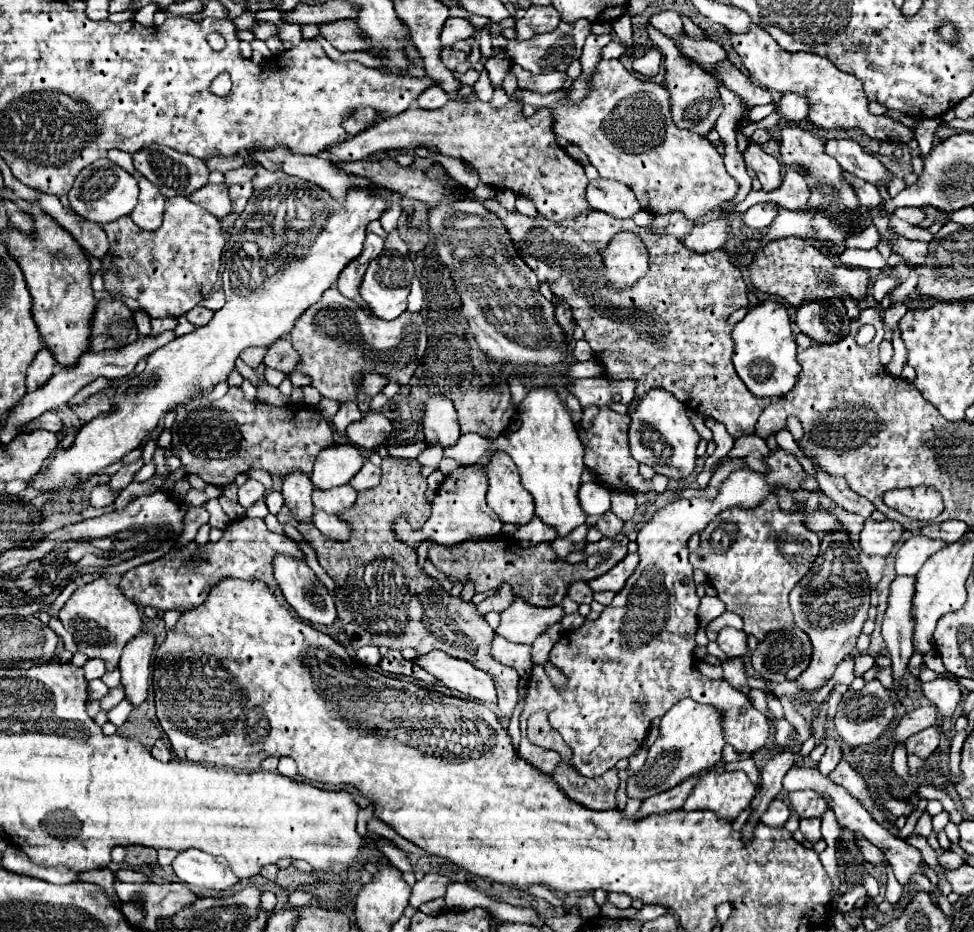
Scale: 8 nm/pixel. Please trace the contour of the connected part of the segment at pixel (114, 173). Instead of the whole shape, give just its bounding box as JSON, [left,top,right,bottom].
[68,159,138,223]

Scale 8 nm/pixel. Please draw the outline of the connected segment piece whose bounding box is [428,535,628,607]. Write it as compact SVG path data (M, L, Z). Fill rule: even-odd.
M504 535L494 537L494 539L480 539L478 545L476 545L476 541L468 541L456 549L432 545L428 551L428 557L436 565L436 569L446 573L450 579L474 581L476 591L486 593L490 589L496 589L500 583L510 583L514 593L518 597L522 597L526 603L538 605L538 607L552 607L552 605L560 605L568 583L590 581L590 579L602 575L604 571L612 569L626 555L626 543L628 543L628 539L624 535L618 535L614 539L604 537L598 543L590 543L588 553L598 555L600 551L608 551L608 557L602 563L598 563L594 569L586 569L586 563L578 563L578 565L574 565L572 573L564 573L564 571L568 571L568 563L554 559L554 553L546 543L540 543L530 549L522 549L514 543L514 539L504 537Z

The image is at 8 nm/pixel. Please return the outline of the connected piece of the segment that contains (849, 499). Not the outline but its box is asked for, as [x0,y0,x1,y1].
[808,457,874,517]

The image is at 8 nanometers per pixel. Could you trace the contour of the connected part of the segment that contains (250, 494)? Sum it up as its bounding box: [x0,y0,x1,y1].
[238,479,266,507]

